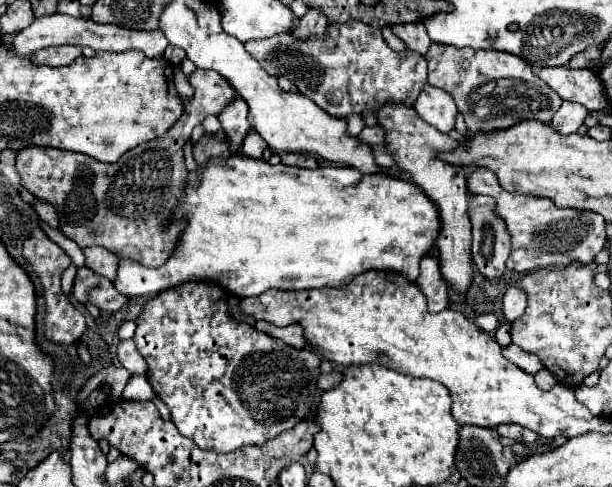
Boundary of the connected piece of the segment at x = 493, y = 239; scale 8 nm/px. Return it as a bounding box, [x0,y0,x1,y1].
[470,196,510,278]

